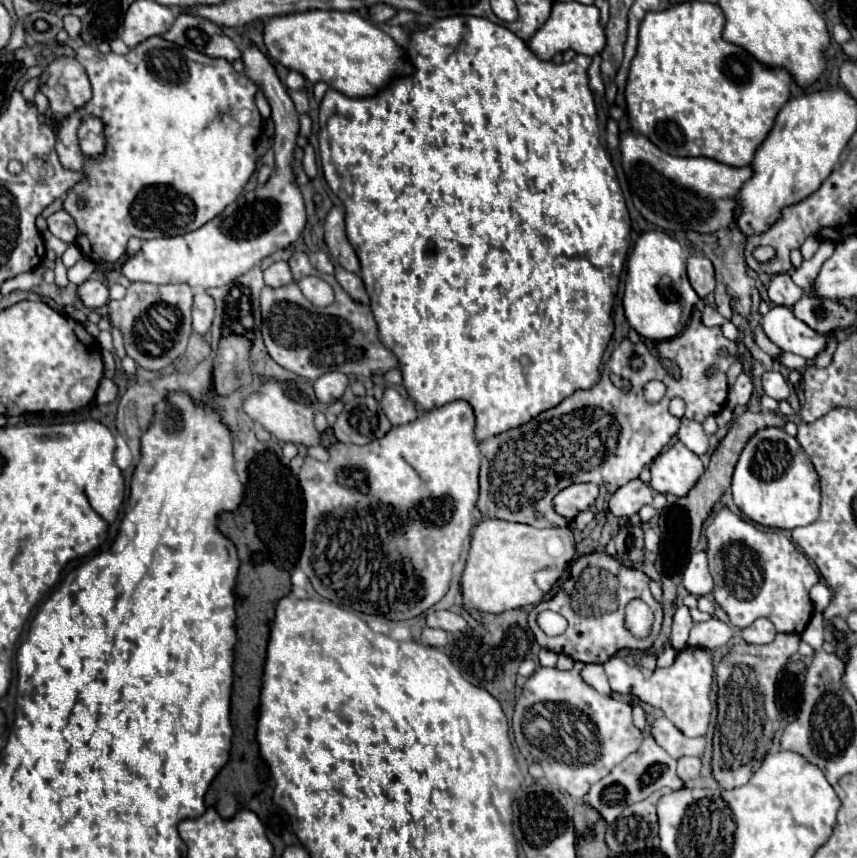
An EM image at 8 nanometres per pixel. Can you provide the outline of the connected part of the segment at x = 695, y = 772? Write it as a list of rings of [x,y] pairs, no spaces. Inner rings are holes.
[[[681,757],[677,761],[677,775],[683,781],[691,781],[697,779],[701,773],[701,759],[699,757]]]

